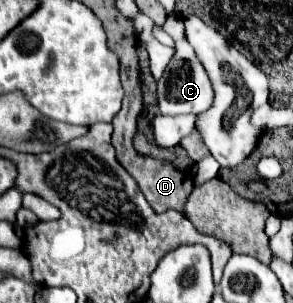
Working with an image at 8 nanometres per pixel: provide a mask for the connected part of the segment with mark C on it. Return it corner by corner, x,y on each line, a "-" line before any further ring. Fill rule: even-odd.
171,16
169,20
169,34
175,40
175,54
165,68
161,80
157,82
157,102
159,102
159,112
167,116
177,116
177,114
201,114
211,108
213,104
213,86
209,76
205,74
203,64
197,60
197,54
193,46
187,42
185,36
185,26
179,16

